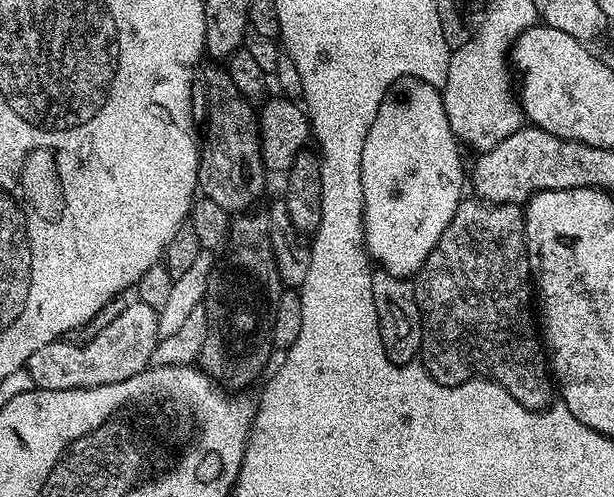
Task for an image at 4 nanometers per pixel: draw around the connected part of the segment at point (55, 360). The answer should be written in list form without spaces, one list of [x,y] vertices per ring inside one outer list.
[[[140,302],[132,303],[127,305],[126,308],[122,307],[117,315],[111,318],[111,322],[107,322],[107,326],[103,326],[103,330],[99,330],[99,334],[95,334],[95,338],[91,338],[91,342],[71,344],[68,339],[62,338],[52,340],[47,346],[35,350],[35,354],[31,354],[27,365],[30,380],[28,383],[34,388],[42,388],[43,390],[94,388],[111,382],[123,382],[135,374],[144,372],[146,368],[150,367],[149,359],[159,339],[157,335],[158,309]]]

